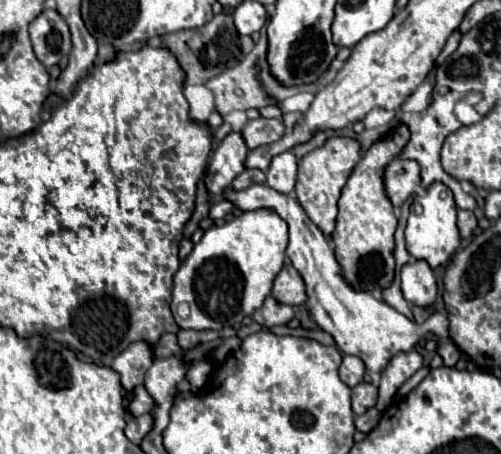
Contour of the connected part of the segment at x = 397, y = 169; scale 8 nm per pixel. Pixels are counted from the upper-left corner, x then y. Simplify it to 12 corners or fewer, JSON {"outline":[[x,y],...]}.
{"outline":[[394,157],[384,167],[386,195],[406,203],[422,183],[414,159]]}

